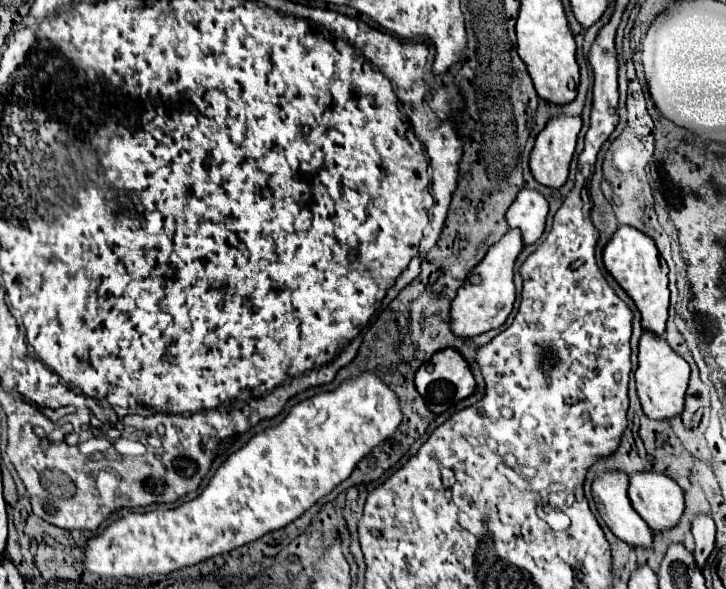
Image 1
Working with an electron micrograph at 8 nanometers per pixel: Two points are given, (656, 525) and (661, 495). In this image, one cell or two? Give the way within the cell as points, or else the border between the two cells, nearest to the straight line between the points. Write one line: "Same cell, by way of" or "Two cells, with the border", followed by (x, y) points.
Same cell, by way of (657, 509)

